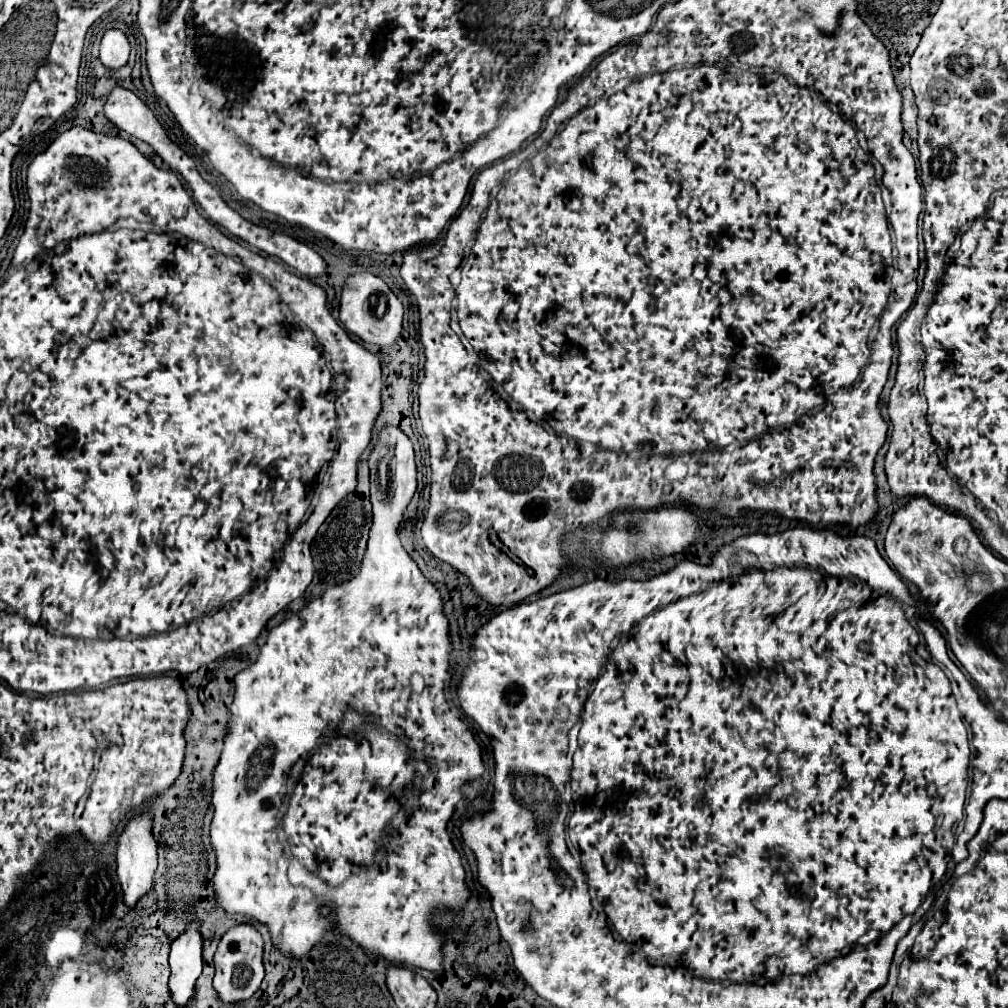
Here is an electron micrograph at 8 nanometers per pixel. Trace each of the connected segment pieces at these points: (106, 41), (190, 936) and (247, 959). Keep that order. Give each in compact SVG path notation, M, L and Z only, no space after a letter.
M109 29L101 39L99 57L105 67L119 69L127 63L129 51L131 51L131 45L127 41L127 35L121 29Z
M189 923L185 931L171 943L169 989L173 1001L179 1007L185 1007L193 997L195 981L199 979L203 967L201 947L203 947L203 937L199 931L199 923Z
M235 925L219 941L217 953L213 957L215 979L213 987L221 1001L235 1003L253 997L263 981L263 937L253 925Z

